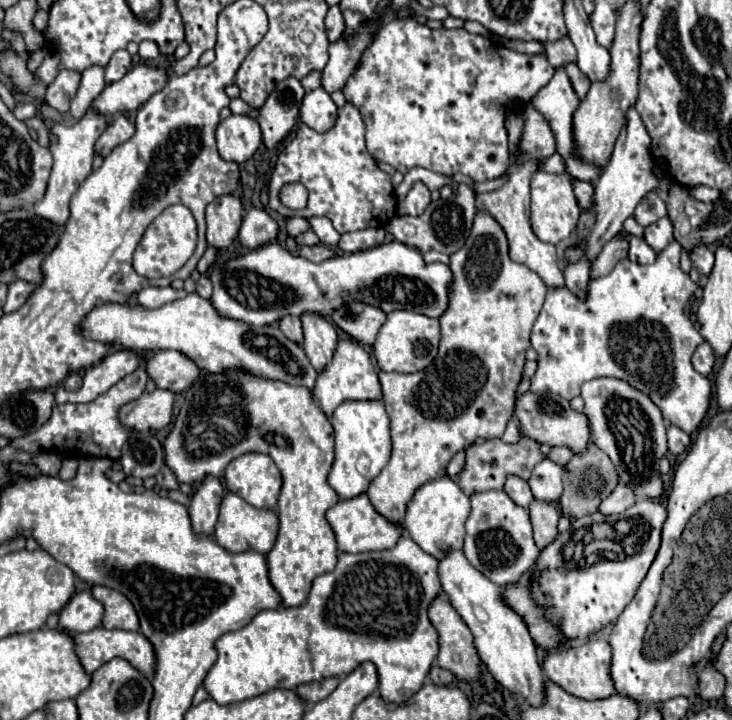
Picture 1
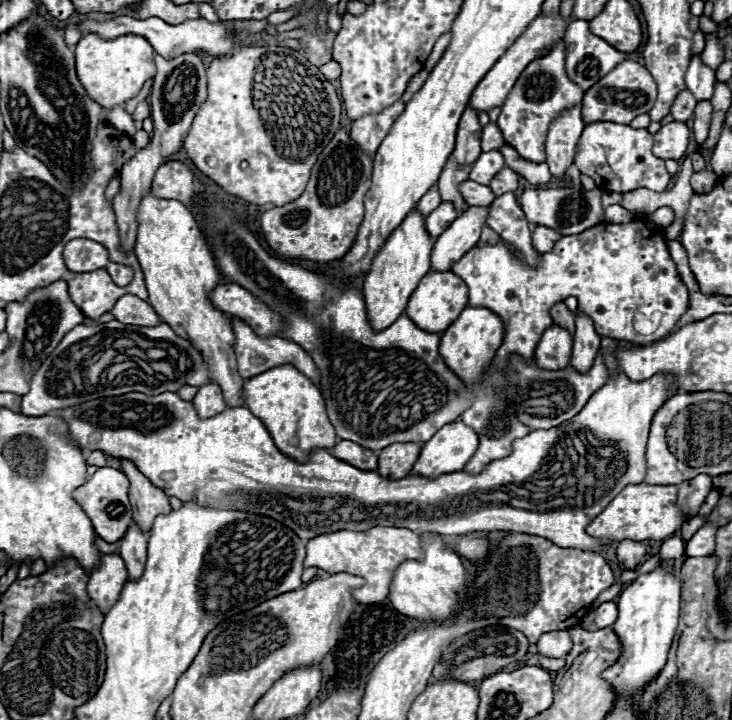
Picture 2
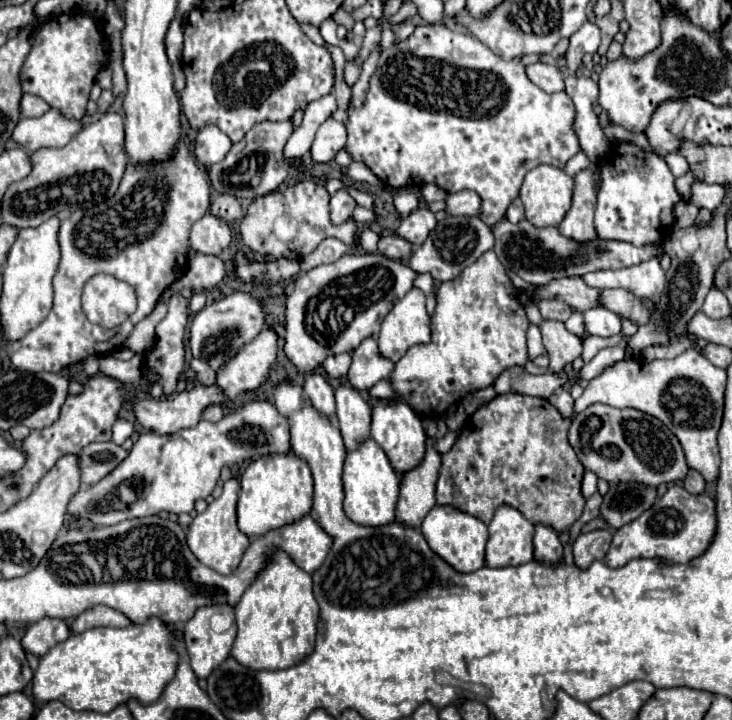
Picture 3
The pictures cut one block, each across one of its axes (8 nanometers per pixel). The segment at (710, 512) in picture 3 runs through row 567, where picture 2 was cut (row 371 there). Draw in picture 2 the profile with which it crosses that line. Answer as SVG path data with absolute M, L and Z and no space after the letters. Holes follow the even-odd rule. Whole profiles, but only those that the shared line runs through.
M601 338L601 350L602 356L604 356L604 364L608 366L608 370L612 372L610 374L610 380L592 394L592 398L586 402L586 406L568 422L562 422L560 426L554 426L554 428L548 428L548 430L534 430L530 432L528 436L520 438L514 442L514 450L510 456L502 458L502 460L496 460L496 462L490 462L486 466L484 472L480 474L466 474L466 472L452 472L452 474L442 474L438 478L422 478L422 476L406 476L402 480L388 480L388 478L382 478L378 474L378 470L358 470L354 468L352 464L344 462L344 460L338 460L334 458L332 454L328 454L328 450L316 450L310 454L310 462L306 464L300 464L296 460L292 460L290 456L282 454L276 444L272 442L266 426L262 424L260 418L256 418L248 408L226 408L224 412L212 416L212 418L206 418L206 420L200 420L192 402L186 402L182 400L176 392L164 392L164 394L158 394L158 396L146 396L142 392L128 392L128 394L122 394L122 396L104 396L104 398L98 398L98 400L90 400L90 402L82 402L82 404L76 404L76 406L68 406L68 408L60 408L56 410L54 414L60 416L66 424L68 424L68 438L74 442L74 446L82 448L82 450L100 450L108 456L114 456L114 458L124 458L124 460L132 460L136 464L136 468L146 476L150 478L150 482L164 490L168 496L174 496L178 500L182 500L184 504L186 502L196 502L198 506L204 506L204 508L214 508L214 510L240 510L240 512L250 512L250 514L262 514L262 516L268 516L272 520L278 520L282 522L284 526L288 526L290 530L294 530L302 540L312 540L316 536L322 536L322 534L330 534L330 532L336 532L336 530L354 530L354 532L364 532L372 526L400 526L400 528L410 528L414 532L438 532L438 534L446 534L446 536L452 536L452 534L470 534L470 532L492 532L492 530L510 530L510 532L524 532L524 534L534 534L534 536L542 536L542 538L548 538L552 540L554 544L562 546L562 548L580 548L580 550L590 550L590 552L600 552L600 550L608 550L612 544L608 540L598 540L598 538L592 538L584 532L584 526L588 526L588 522L594 518L594 512L600 512L604 510L604 506L608 506L608 502L628 484L632 482L642 482L644 476L646 476L646 442L648 442L648 434L650 434L650 424L652 424L652 418L654 414L658 412L658 408L662 408L662 404L672 396L676 394L676 388L674 388L674 376L672 374L656 374L648 380L642 380L642 382L632 382L624 372L618 370L618 360L614 356L614 346L618 348L636 348L638 344L634 342L626 342L626 340L614 340L614 338ZM578 430L590 430L592 434L596 434L596 438L600 436L606 436L604 442L608 444L616 444L616 448L624 454L624 460L626 460L626 468L624 468L624 474L618 474L618 468L588 468L588 466L578 466L576 460L580 458L578 452L576 452L576 446L572 444L574 440L570 438L572 434L576 434ZM502 486L508 486L504 488L504 494L510 496L508 502L498 502L498 504L490 504L490 502L480 502L478 496L480 494L492 494L492 492L502 492Z

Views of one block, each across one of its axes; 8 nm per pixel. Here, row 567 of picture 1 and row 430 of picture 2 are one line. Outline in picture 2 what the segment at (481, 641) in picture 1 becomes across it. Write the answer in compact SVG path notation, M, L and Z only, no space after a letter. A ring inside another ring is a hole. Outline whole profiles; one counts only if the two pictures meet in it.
M462 420L446 424L422 446L420 456L410 474L424 478L438 478L440 474L452 474L452 470L462 470L466 466L468 458L472 458L476 448L478 448L478 436L470 426L466 426Z

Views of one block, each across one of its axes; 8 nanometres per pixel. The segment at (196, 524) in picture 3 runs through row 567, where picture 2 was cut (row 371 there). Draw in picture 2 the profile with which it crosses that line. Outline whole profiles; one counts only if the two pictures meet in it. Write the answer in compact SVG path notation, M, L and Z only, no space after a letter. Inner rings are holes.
M148 192L138 206L136 256L146 276L146 286L150 292L148 300L154 310L166 324L172 326L178 336L188 340L202 354L210 372L210 382L222 388L226 406L246 406L242 394L244 378L240 378L236 370L236 336L230 316L216 310L210 302L210 292L218 286L220 272L192 212L178 200L154 198L154 194Z

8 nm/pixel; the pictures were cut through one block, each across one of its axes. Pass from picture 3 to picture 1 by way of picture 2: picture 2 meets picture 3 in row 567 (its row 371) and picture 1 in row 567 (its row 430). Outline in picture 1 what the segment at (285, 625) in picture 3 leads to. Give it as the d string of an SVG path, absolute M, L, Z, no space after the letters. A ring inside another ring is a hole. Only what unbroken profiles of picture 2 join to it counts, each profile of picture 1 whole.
M238 370L238 372L220 372L220 374L202 372L198 380L184 392L184 402L180 404L180 412L176 416L174 428L164 442L166 464L176 474L178 482L186 482L186 484L200 482L208 474L220 478L230 460L248 452L262 452L272 456L272 460L282 472L282 490L278 496L280 530L274 548L268 552L268 568L270 568L270 582L280 592L286 608L304 604L312 580L320 574L332 572L338 560L336 536L326 520L326 510L338 502L338 494L328 484L328 472L334 460L332 436L334 432L330 420L326 418L326 414L322 412L322 408L318 406L318 402L314 400L312 392L306 386L292 386L282 380L268 380Z

